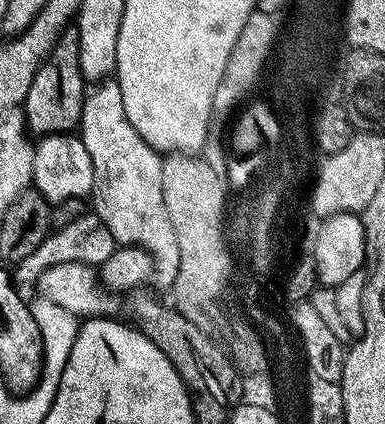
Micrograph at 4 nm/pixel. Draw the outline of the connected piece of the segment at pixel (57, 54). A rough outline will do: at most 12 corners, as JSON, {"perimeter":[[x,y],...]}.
{"perimeter":[[66,28],[24,105],[35,137],[81,125],[88,81],[81,38]]}

